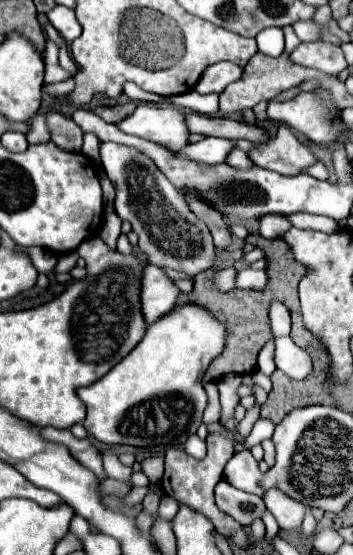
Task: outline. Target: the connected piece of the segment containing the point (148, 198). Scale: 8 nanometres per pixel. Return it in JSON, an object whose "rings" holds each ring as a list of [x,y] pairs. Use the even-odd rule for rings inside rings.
{"rings":[[[105,142],[101,144],[101,162],[117,190],[115,210],[121,220],[131,222],[139,236],[139,250],[147,256],[149,264],[181,270],[191,276],[215,264],[215,244],[209,228],[191,212],[185,198],[149,156],[131,146]]]}

